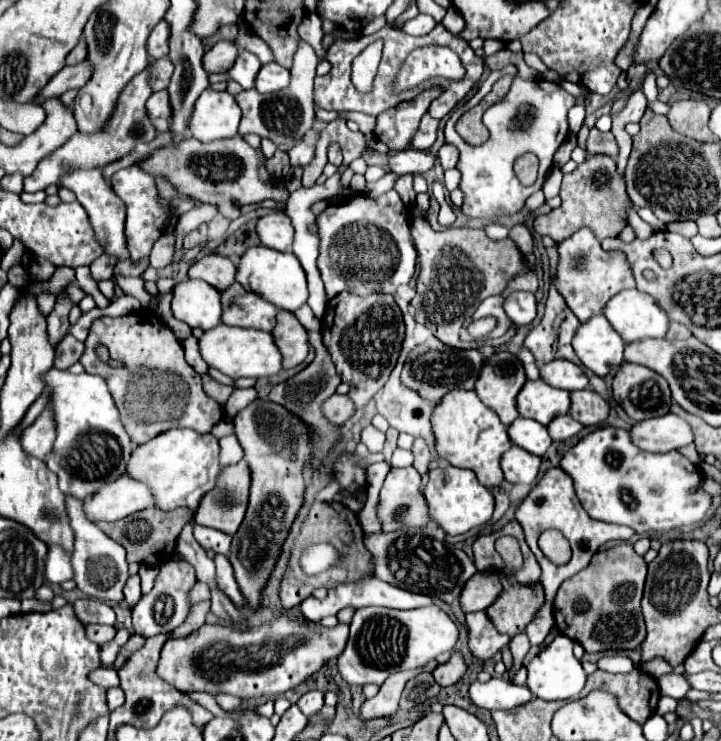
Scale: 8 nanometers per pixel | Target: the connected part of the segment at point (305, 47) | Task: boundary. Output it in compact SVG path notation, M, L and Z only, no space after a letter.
M300 39L298 49L293 57L292 83L276 93L270 95L260 95L256 89L242 91L236 95L236 101L242 109L242 121L240 121L240 135L256 133L258 137L266 137L274 141L278 147L290 147L292 143L300 141L314 125L316 119L316 105L312 97L312 81L316 77L316 65L318 57L312 51L312 47Z

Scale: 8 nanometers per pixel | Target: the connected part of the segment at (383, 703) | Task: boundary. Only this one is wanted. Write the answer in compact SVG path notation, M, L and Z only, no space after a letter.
M436 660L428 662L423 667L418 669L398 671L398 673L392 673L384 685L380 687L380 691L372 697L372 699L366 699L360 707L360 719L362 721L370 721L370 719L378 719L378 717L386 717L386 715L394 715L398 711L398 701L400 701L400 693L404 689L404 685L420 675L422 672L431 672L438 666Z

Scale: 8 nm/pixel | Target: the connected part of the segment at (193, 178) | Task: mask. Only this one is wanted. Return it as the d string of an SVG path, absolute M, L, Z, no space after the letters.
M240 135L218 139L212 143L200 143L198 139L190 137L170 147L160 147L152 151L148 159L138 161L138 167L152 177L166 179L178 193L190 195L200 203L218 205L224 217L236 219L244 205L260 203L264 199L284 203L290 195L288 191L278 191L276 187L268 187L258 179L258 161L260 151L252 149Z

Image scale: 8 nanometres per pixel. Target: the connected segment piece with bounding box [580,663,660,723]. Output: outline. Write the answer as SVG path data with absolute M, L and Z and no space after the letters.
M634 663L634 671L624 675L594 671L592 675L588 675L588 681L580 697L588 695L594 689L604 689L618 695L624 713L638 723L646 723L646 719L656 711L656 703L660 699L660 689L656 679L650 677L640 667L640 663Z

